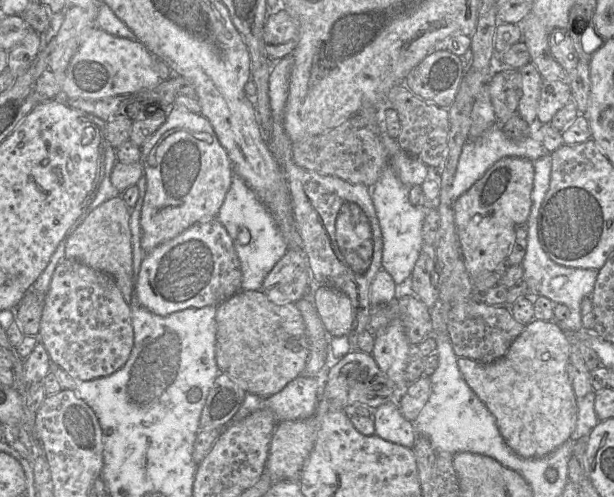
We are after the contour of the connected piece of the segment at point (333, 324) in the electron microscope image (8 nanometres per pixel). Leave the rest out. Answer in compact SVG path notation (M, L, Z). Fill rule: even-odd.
M315 285L311 299L327 334L347 336L354 322L354 308L348 296L335 288Z

